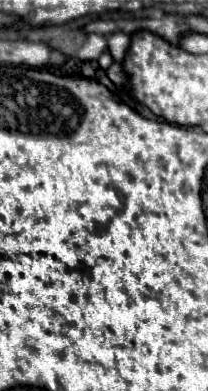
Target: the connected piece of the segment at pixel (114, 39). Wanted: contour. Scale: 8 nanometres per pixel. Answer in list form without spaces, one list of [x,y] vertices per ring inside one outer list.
[[[113,33],[109,35],[109,53],[113,55],[115,61],[123,61],[125,51],[129,47],[129,35],[127,33]]]

